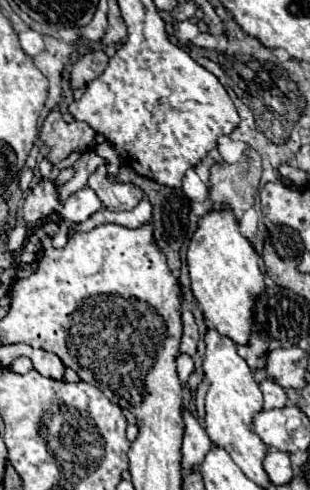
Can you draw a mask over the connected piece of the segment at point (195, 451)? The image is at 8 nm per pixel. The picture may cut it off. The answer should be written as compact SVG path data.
M188 405L182 409L184 419L184 439L182 439L182 465L192 469L196 463L200 463L206 453L212 449L212 441L206 435L206 429L202 427L200 419L190 411Z

